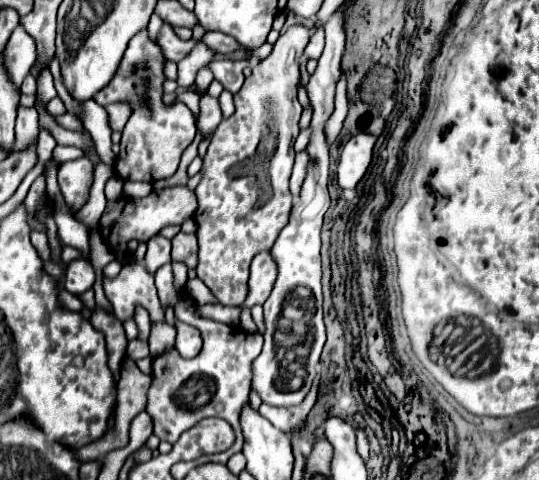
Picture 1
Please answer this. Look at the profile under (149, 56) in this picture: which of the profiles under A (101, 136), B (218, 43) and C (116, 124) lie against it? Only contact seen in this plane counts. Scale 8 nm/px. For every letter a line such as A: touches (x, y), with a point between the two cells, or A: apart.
A: touches (98, 103)
B: apart
C: touches (129, 114)

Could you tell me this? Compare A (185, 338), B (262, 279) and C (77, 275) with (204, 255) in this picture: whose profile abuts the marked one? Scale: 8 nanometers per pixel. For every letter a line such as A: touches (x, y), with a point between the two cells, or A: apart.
A: apart
B: touches (249, 272)
C: apart

